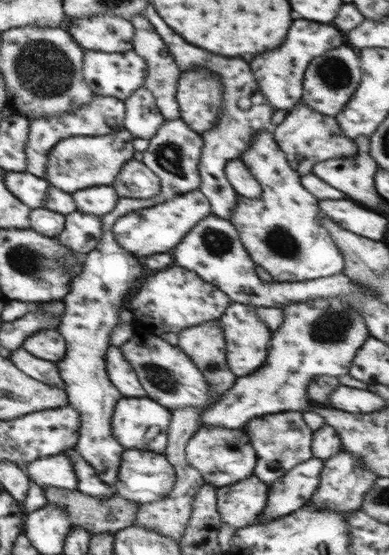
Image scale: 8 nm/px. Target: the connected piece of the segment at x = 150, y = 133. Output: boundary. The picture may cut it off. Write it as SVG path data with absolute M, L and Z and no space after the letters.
M142 86L133 91L124 103L125 129L135 138L152 139L165 120L158 109L153 93Z

